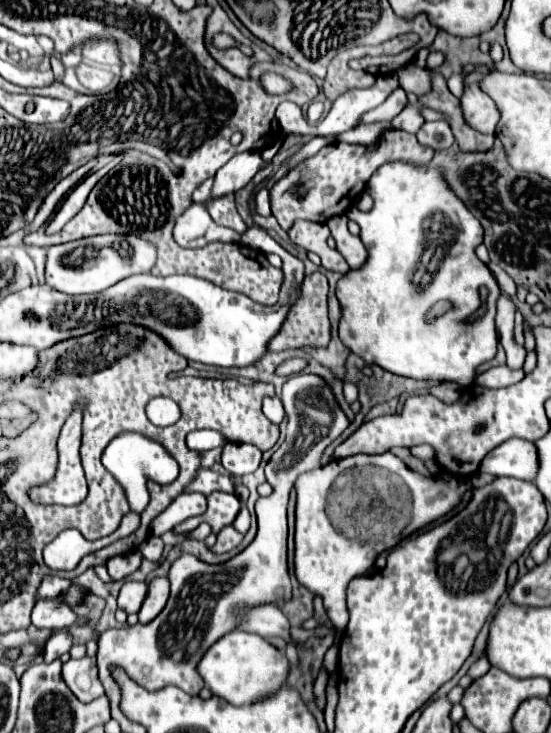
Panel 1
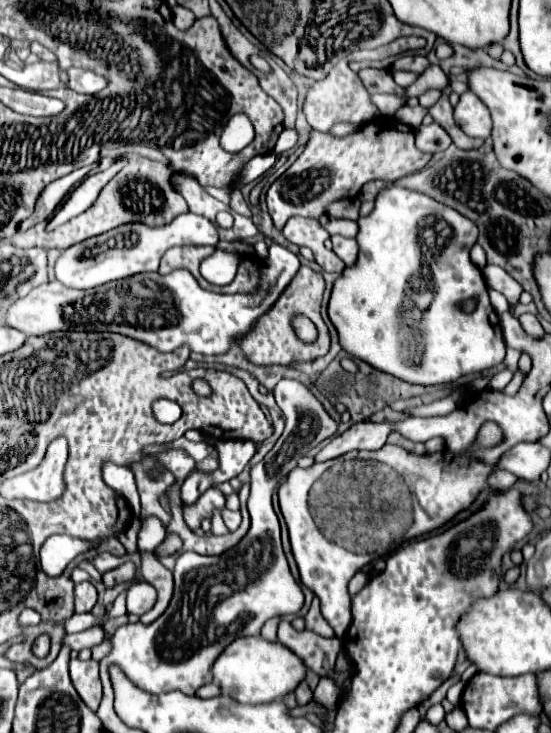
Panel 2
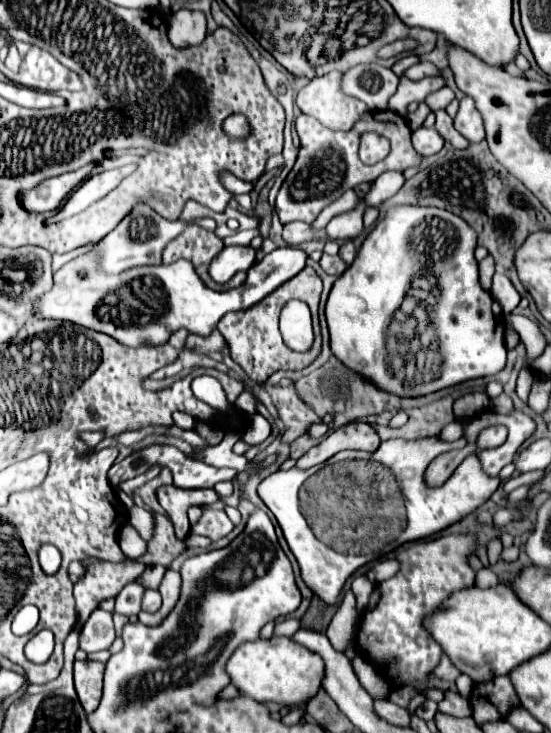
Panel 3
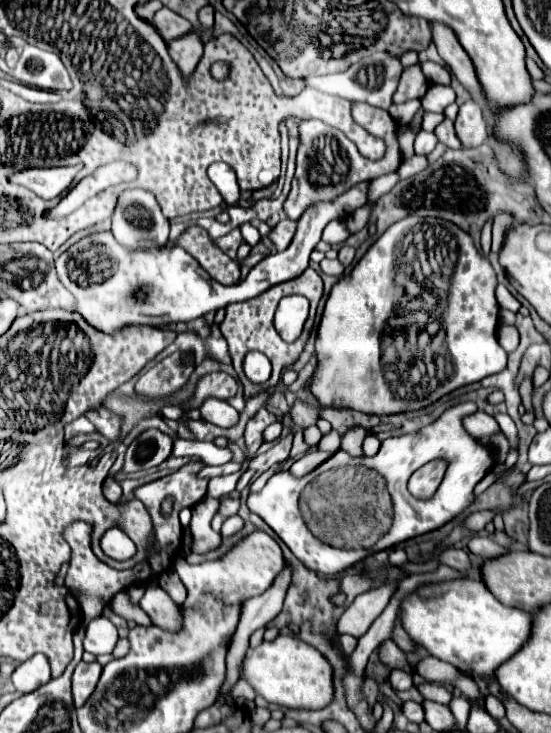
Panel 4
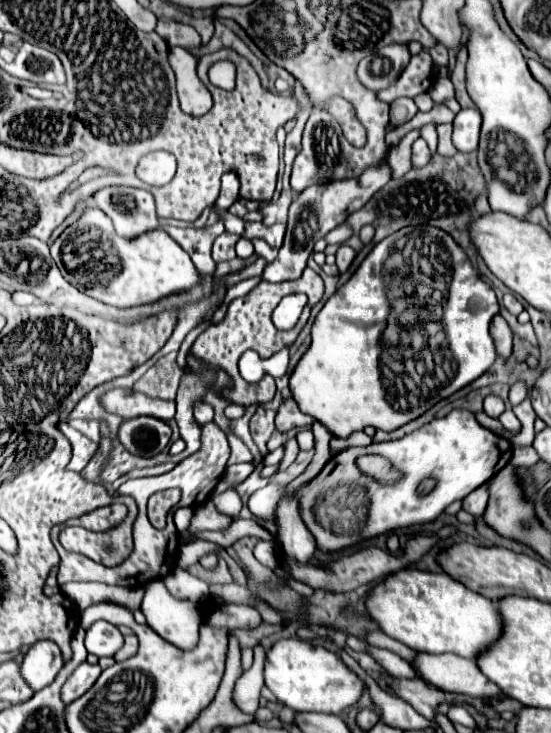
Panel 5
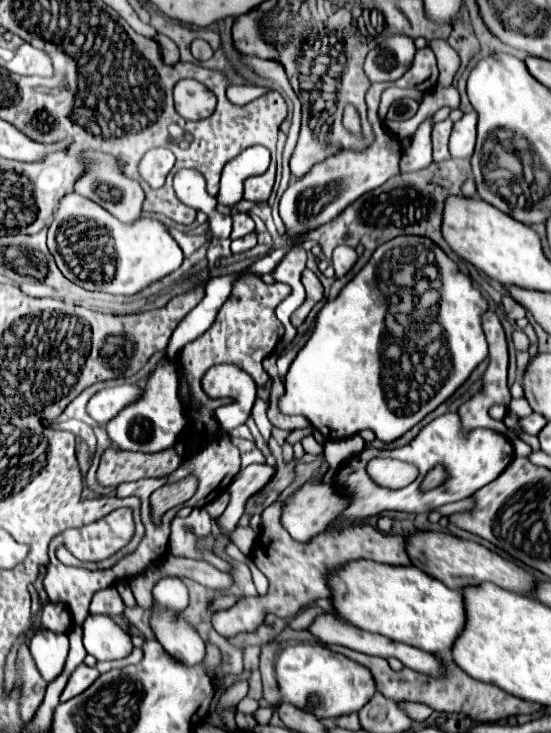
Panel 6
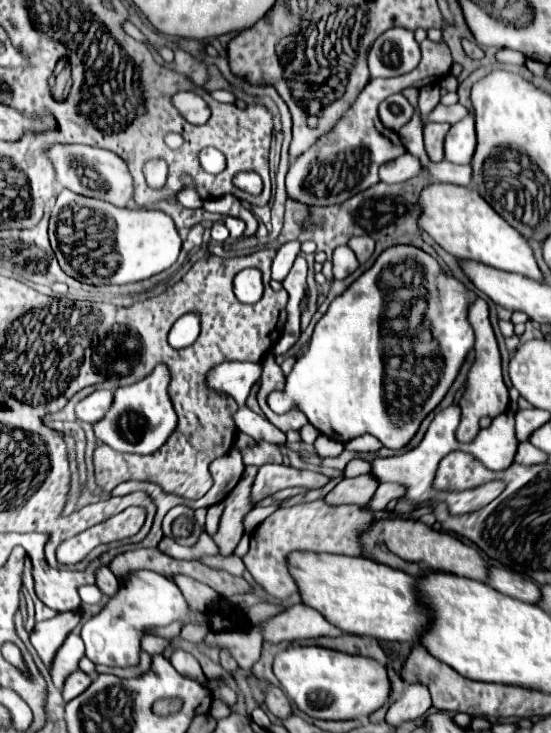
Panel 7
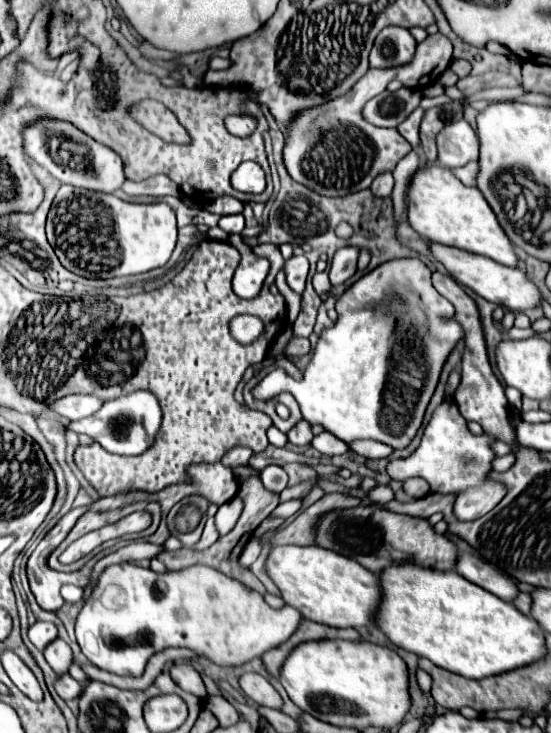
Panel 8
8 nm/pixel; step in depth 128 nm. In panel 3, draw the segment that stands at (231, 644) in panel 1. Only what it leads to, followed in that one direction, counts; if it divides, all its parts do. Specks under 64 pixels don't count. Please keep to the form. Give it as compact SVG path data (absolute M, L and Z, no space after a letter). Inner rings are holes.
M272 636L268 640L256 640L256 642L246 642L242 644L232 658L226 664L226 672L232 678L232 684L238 686L238 690L256 700L256 702L278 702L282 706L300 706L306 704L308 700L312 700L318 690L322 688L322 678L324 678L324 662L320 662L318 654L312 654L308 648L304 646L296 646L290 638L278 638Z

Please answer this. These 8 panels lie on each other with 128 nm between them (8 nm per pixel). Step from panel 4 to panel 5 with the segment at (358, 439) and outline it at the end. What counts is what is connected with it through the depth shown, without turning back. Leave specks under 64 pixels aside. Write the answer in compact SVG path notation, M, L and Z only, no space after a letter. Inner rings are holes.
M396 234L376 244L352 278L324 304L312 324L310 348L290 374L290 390L298 408L322 422L338 438L348 438L366 426L392 432L422 416L442 398L474 382L496 360L494 342L488 332L490 320L500 310L496 294L488 284L478 280L478 272L448 234L444 248L452 256L452 282L444 302L444 330L448 340L444 342L446 346L440 346L442 356L434 356L434 366L428 368L422 364L424 358L408 354L406 360L402 348L388 348L384 344L382 332L384 326L388 328L390 306L382 270L394 242ZM360 456L356 460L356 464L362 470L362 474L374 478L380 484L394 484L394 482L398 482L402 478L402 472L396 470L388 460L382 460L380 456Z

